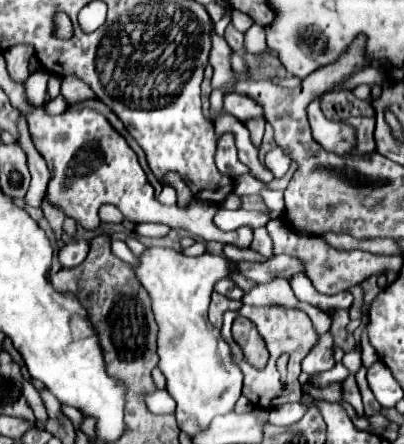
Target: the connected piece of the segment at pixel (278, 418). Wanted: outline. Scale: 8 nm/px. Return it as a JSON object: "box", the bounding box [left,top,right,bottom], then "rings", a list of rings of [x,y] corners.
{"box":[269,404,305,426],"rings":[[[285,404],[281,408],[275,408],[269,412],[269,422],[275,424],[275,426],[291,426],[295,422],[299,422],[305,414],[305,408],[303,406],[291,406],[291,404]]]}

